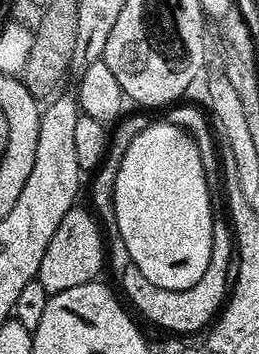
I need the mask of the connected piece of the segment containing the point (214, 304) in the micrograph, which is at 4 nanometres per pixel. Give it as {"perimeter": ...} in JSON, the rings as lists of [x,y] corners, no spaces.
{"perimeter":[[[223,210],[212,212],[212,248],[210,249],[210,265],[206,265],[206,273],[202,273],[198,285],[185,291],[171,291],[162,289],[131,265],[123,268],[120,283],[124,286],[123,298],[136,306],[135,314],[141,320],[149,319],[156,327],[161,327],[164,333],[184,333],[180,331],[200,331],[209,326],[220,315],[222,308],[230,294],[230,272],[234,267],[234,236],[230,226],[230,219]]]}

